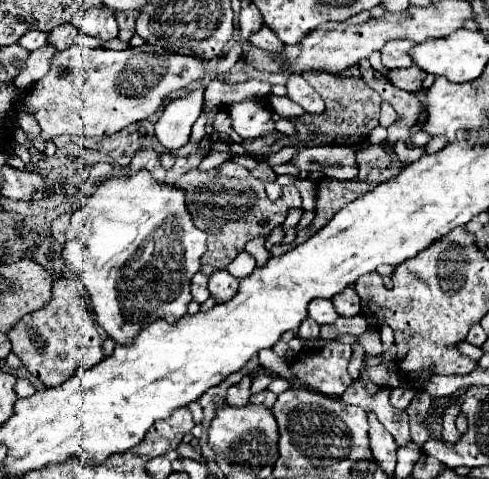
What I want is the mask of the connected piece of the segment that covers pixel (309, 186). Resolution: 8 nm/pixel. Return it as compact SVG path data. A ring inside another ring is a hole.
M297 179L295 181L295 187L299 189L301 193L301 199L303 199L303 209L305 211L313 211L315 209L315 183L311 179Z

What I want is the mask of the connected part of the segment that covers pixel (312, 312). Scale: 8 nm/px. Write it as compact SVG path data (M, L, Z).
M313 299L309 303L309 317L313 317L319 325L325 325L325 323L333 323L339 315L329 299Z

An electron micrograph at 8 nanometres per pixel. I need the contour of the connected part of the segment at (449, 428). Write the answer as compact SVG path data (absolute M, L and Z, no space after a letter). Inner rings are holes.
M453 404L444 414L442 437L446 443L455 443L460 437L460 433L455 425L455 420L459 413L460 407L457 404Z

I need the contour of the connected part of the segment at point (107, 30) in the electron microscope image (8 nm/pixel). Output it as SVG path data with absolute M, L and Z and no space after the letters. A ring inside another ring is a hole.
M87 9L73 17L73 25L89 37L109 41L119 35L115 13L111 9Z

